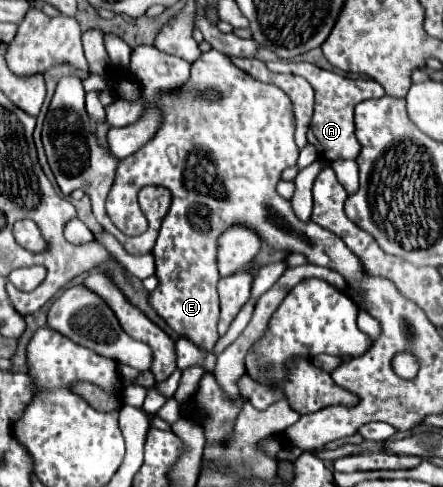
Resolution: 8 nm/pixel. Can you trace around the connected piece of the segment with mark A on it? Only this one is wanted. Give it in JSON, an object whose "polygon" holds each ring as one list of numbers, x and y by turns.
{"polygon":[[281,61,287,63,289,71,283,73,293,73,305,77,314,89,314,111,309,127,309,143,317,147,317,153,327,159,327,161,339,161,339,159,357,159,359,157,359,141,355,137,355,125,353,125,353,109,357,103,373,97,383,97,385,91,377,81,365,81,365,79,345,79,337,73,319,69,313,63,299,63,299,61]]}

